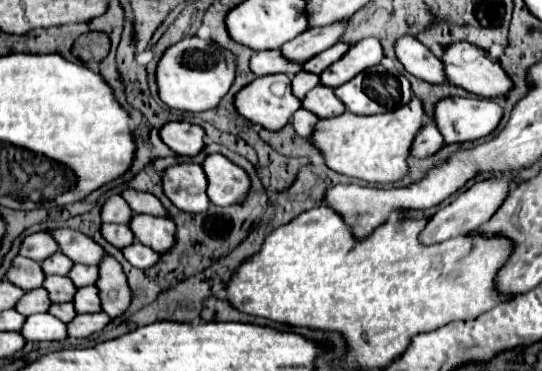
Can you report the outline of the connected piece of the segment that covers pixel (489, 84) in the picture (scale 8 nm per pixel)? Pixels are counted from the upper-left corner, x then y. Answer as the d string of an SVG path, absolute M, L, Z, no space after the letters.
M457 42L453 46L449 46L445 50L445 56L441 58L443 66L445 66L445 74L447 80L467 92L473 92L481 98L501 98L505 94L509 94L509 90L513 88L513 80L507 76L507 72L501 68L501 64L493 58L489 58L489 54L481 48L477 48L475 44L469 42Z

